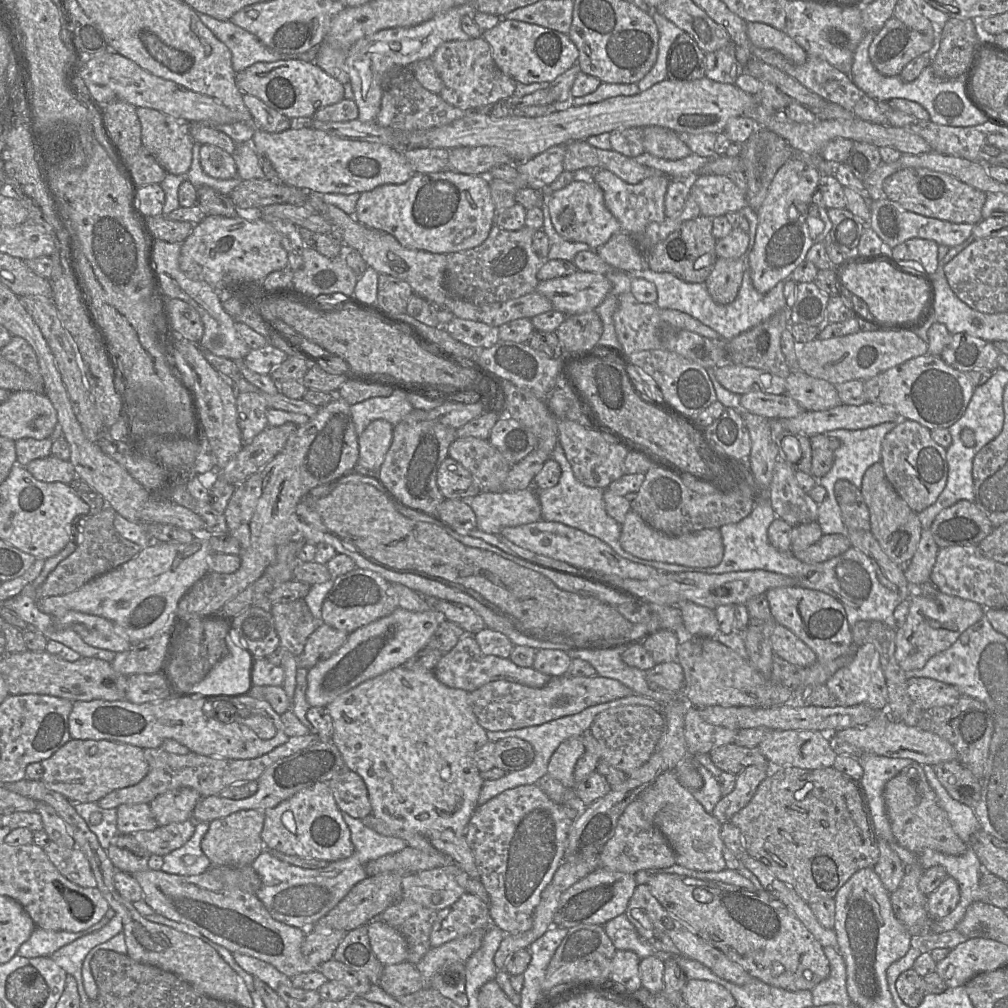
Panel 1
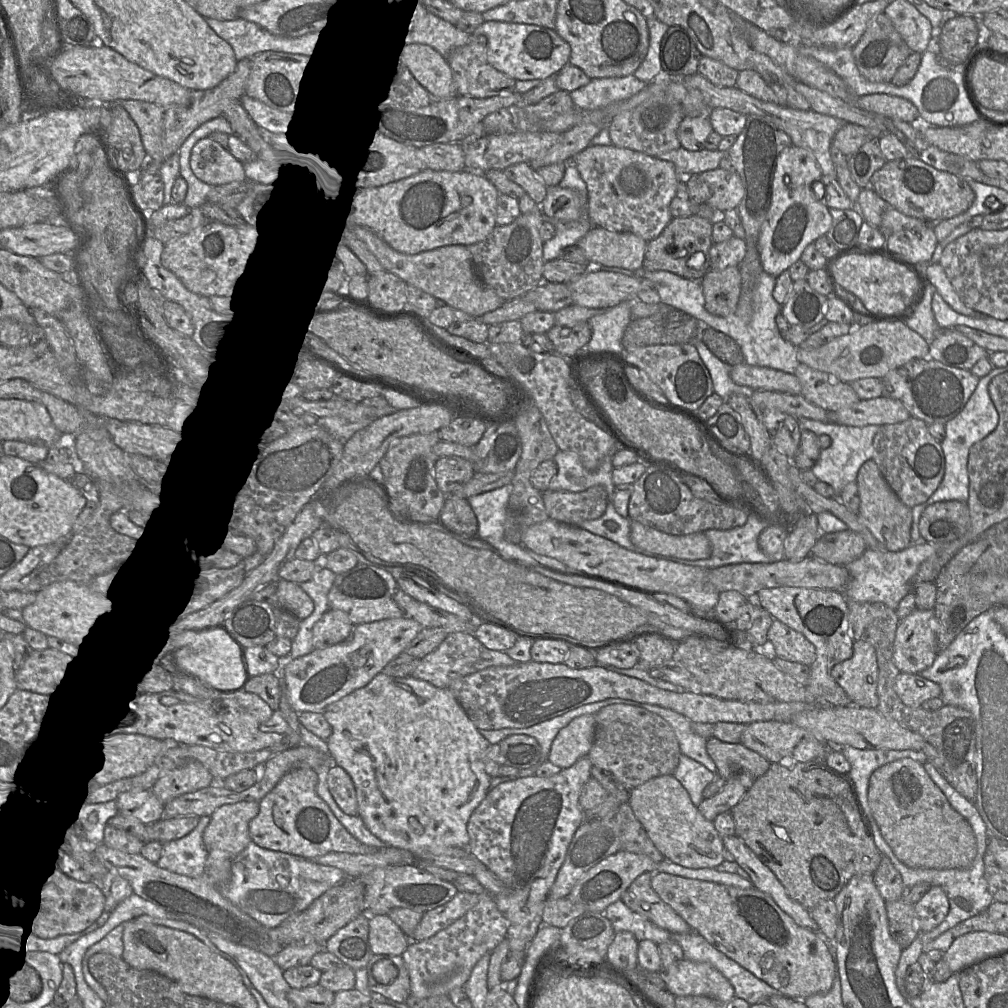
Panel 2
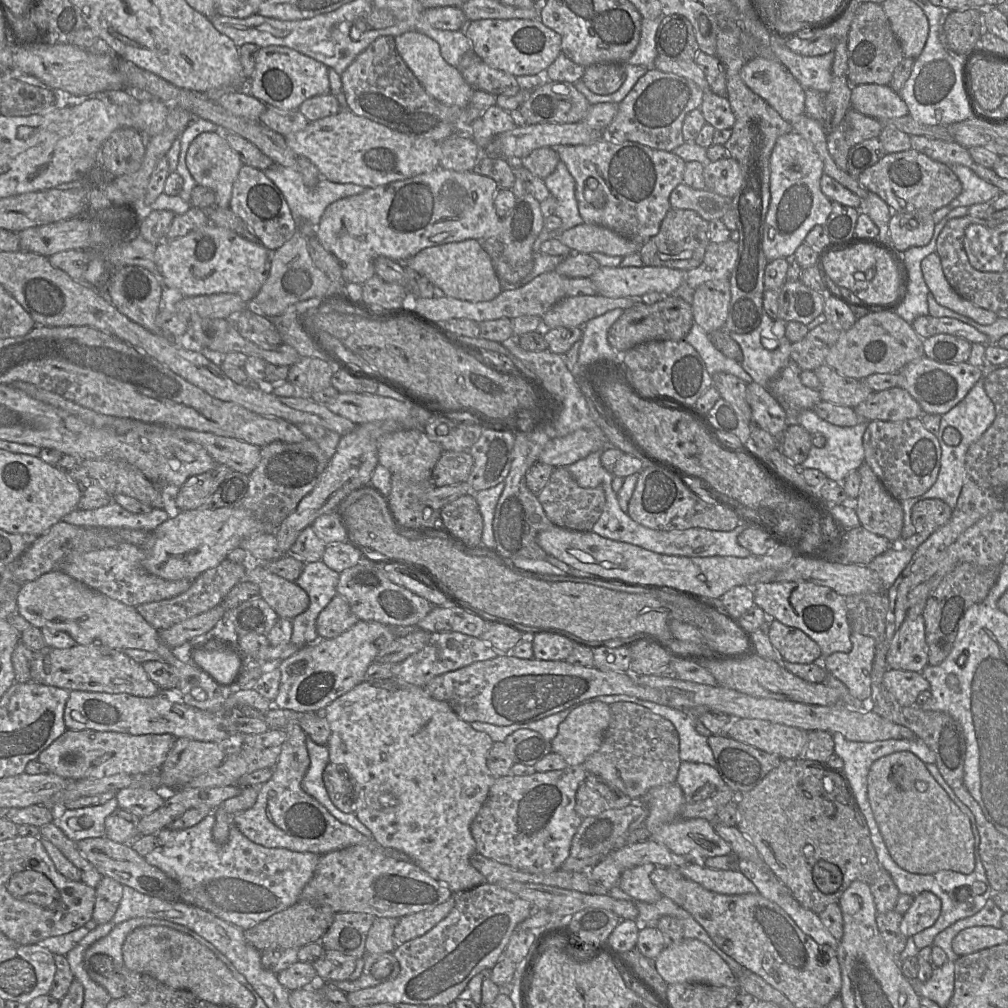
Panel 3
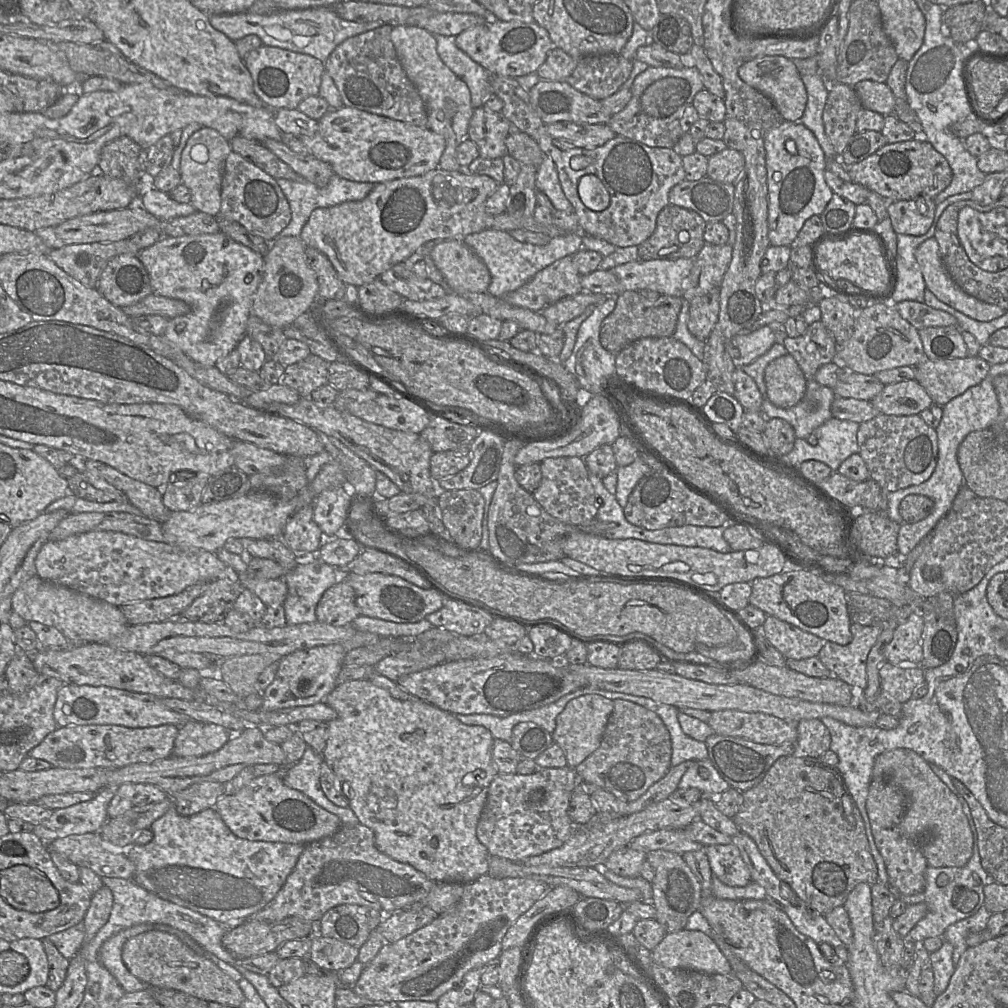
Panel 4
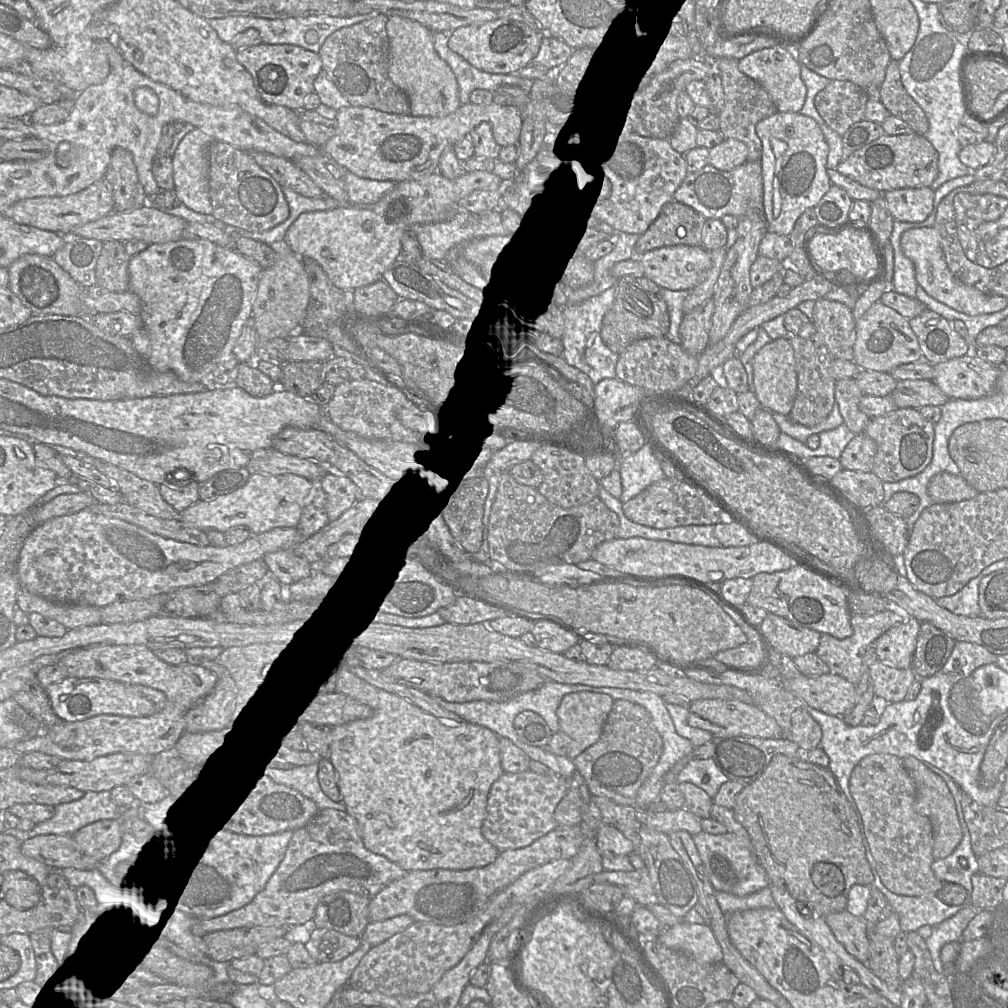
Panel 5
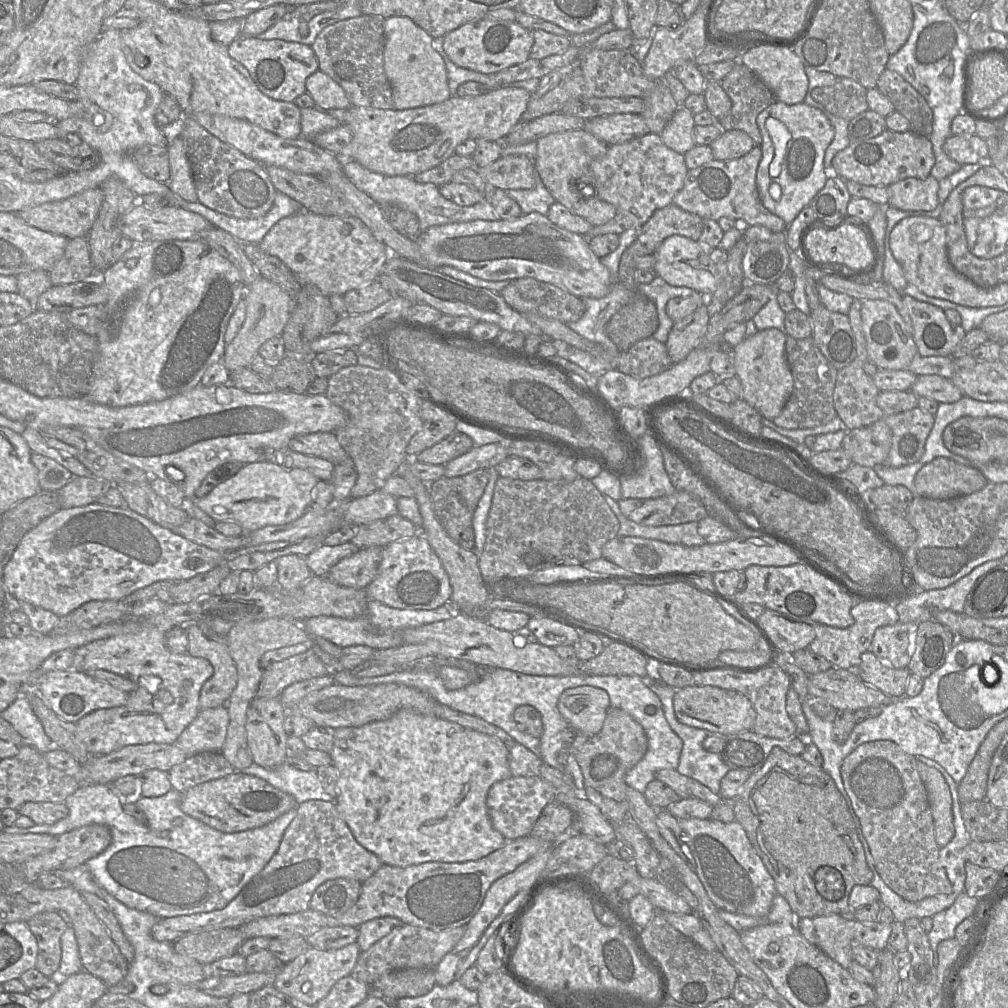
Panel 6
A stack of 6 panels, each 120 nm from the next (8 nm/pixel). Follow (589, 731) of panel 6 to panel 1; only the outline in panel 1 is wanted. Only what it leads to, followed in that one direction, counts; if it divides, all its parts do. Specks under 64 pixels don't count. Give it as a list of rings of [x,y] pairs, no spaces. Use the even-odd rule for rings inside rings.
[[[572,737],[563,741],[550,758],[549,775],[567,789],[575,788],[574,768],[584,752],[583,737]]]

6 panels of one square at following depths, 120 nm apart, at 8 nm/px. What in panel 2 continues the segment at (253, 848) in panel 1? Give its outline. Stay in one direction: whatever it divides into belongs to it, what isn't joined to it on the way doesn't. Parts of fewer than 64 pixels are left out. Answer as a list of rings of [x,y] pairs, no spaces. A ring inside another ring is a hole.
[[[243,801],[225,804],[212,815],[203,833],[203,842],[210,852],[221,850],[231,858],[240,854],[251,841],[249,822],[258,815],[260,802]]]

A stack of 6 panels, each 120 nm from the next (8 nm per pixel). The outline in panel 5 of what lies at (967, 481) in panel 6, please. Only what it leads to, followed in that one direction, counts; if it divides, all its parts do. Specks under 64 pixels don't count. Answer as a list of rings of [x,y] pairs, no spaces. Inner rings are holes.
[[[948,472],[934,475],[928,483],[927,491],[933,503],[956,503],[979,494],[960,474]]]

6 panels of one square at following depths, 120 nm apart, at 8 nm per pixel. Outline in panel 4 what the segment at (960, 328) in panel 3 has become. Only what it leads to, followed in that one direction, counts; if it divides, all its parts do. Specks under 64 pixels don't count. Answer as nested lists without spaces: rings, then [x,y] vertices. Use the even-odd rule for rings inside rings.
[[[904,300],[895,304],[895,309],[917,330],[926,327],[957,326],[957,320],[951,314],[934,309],[924,302]]]

